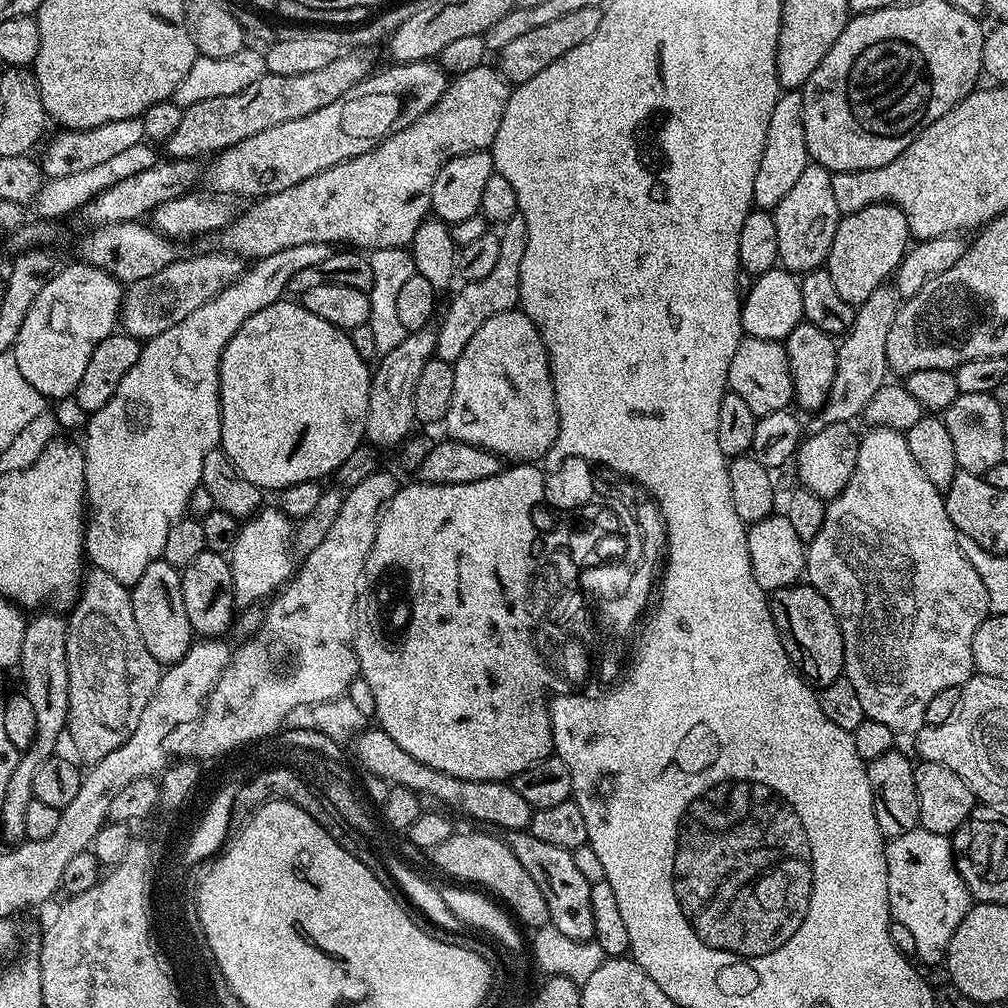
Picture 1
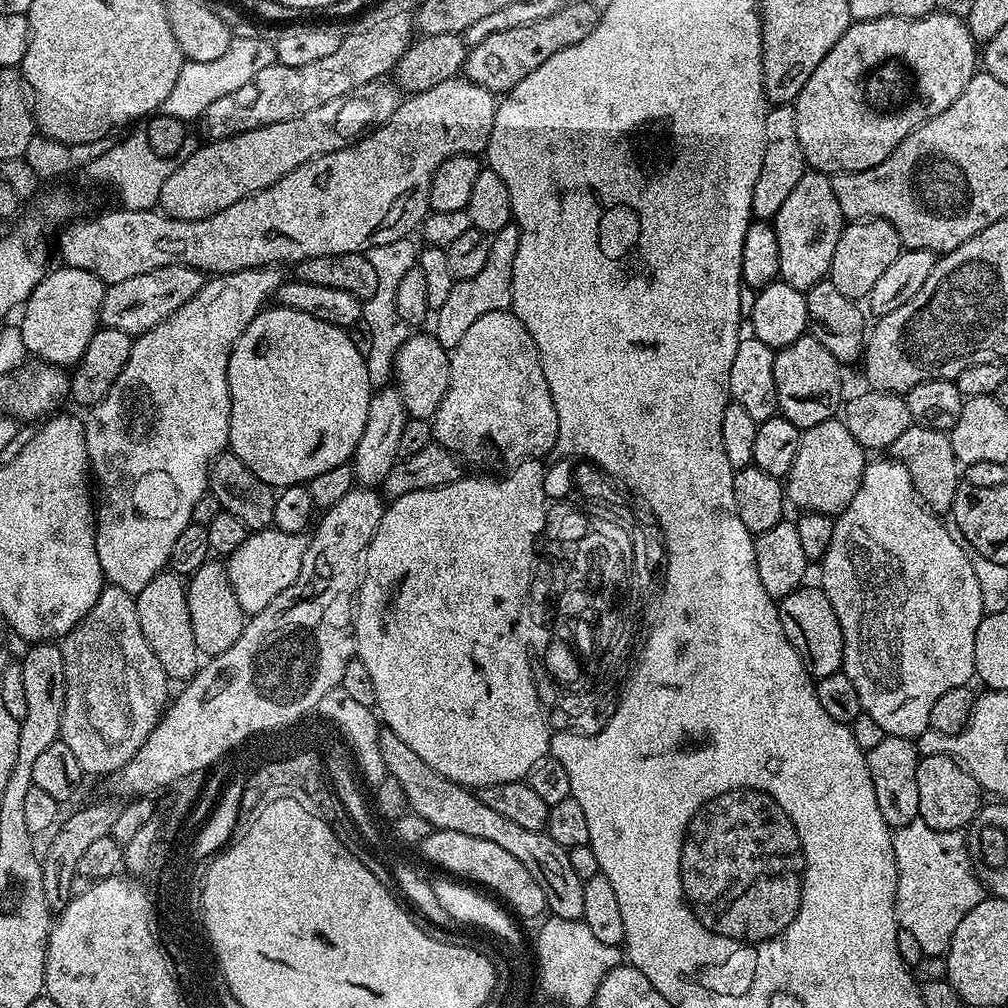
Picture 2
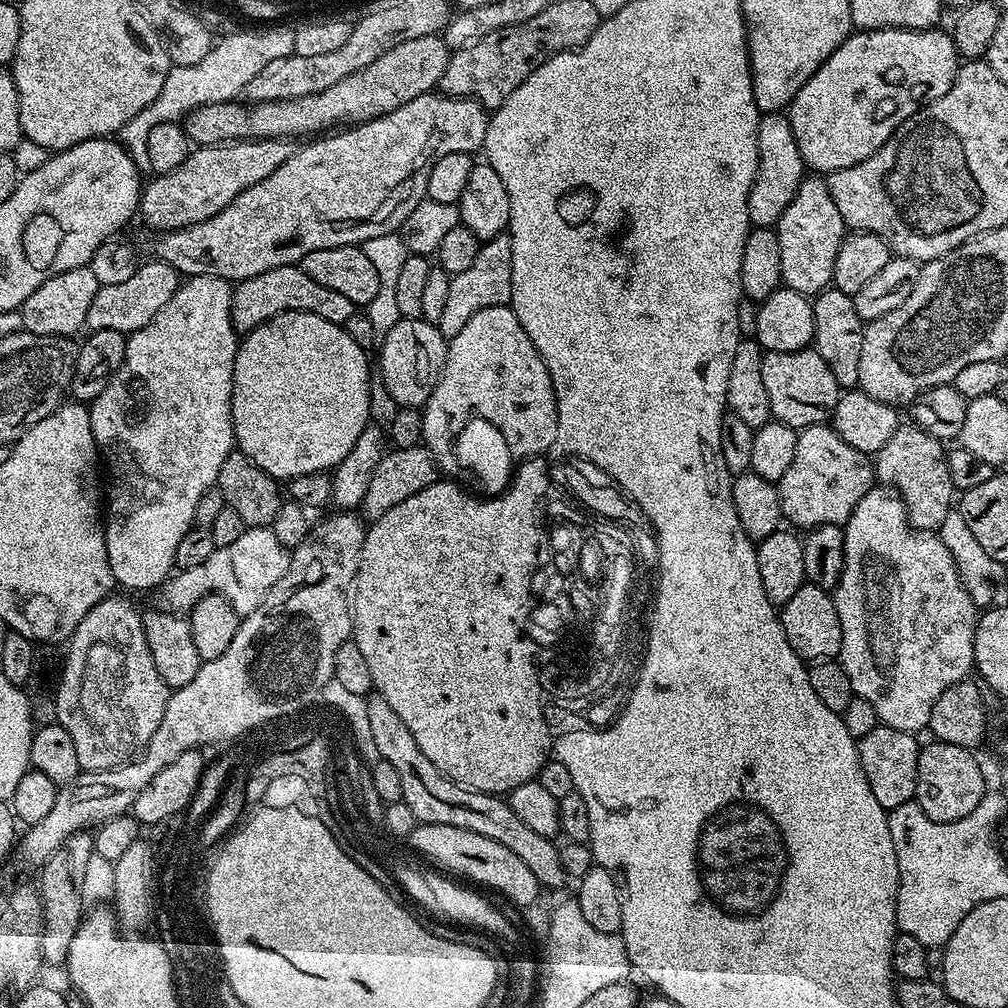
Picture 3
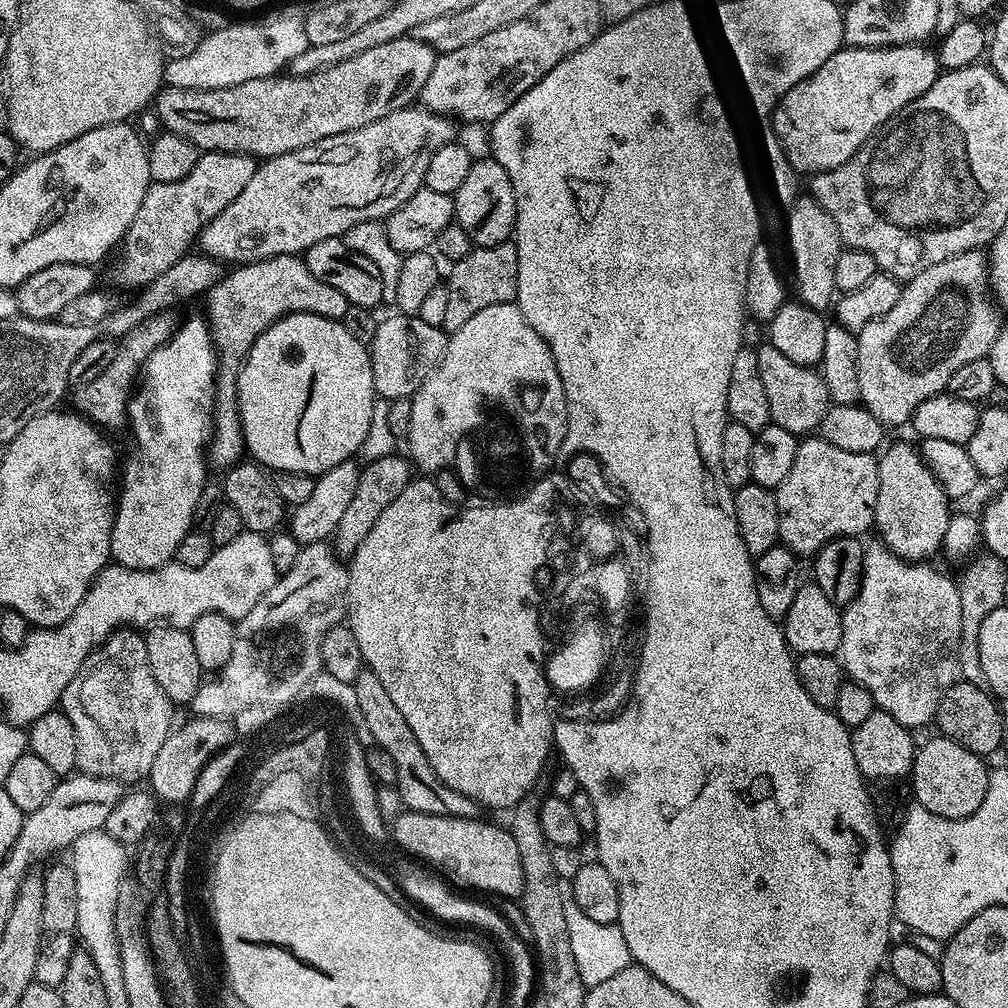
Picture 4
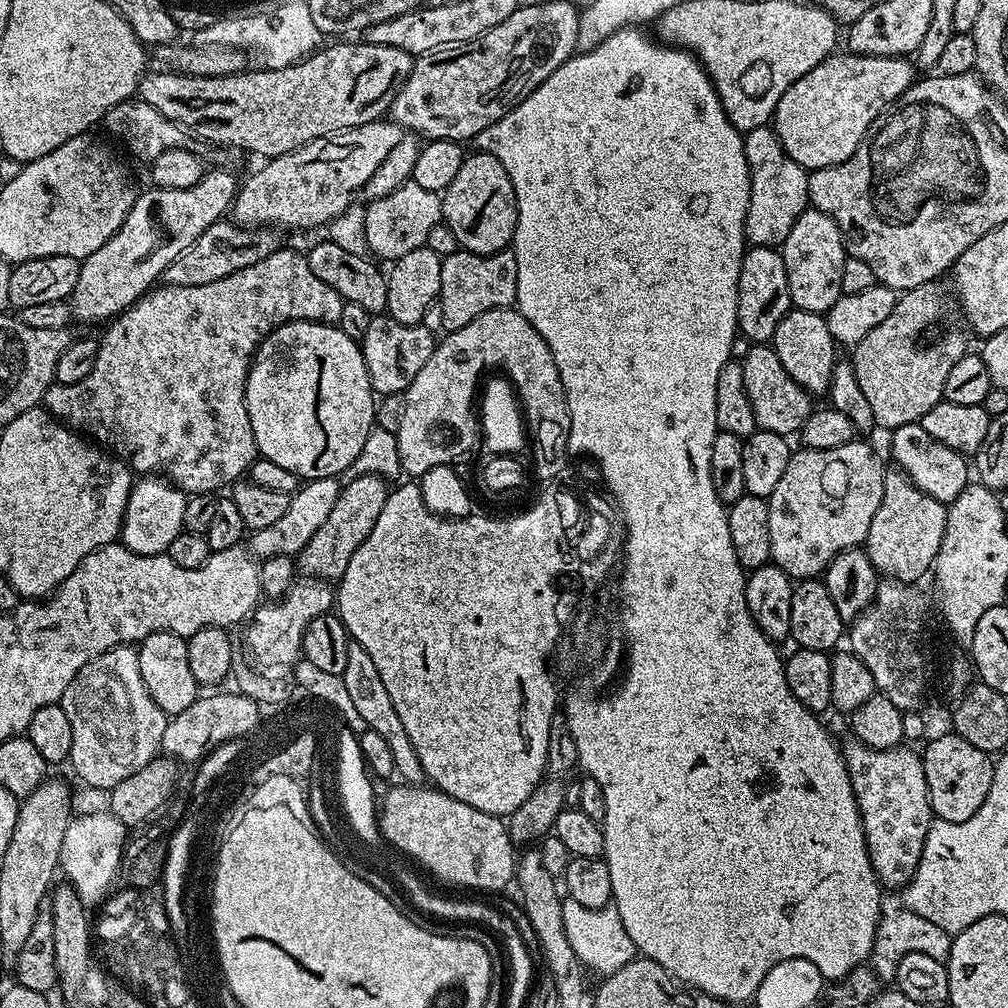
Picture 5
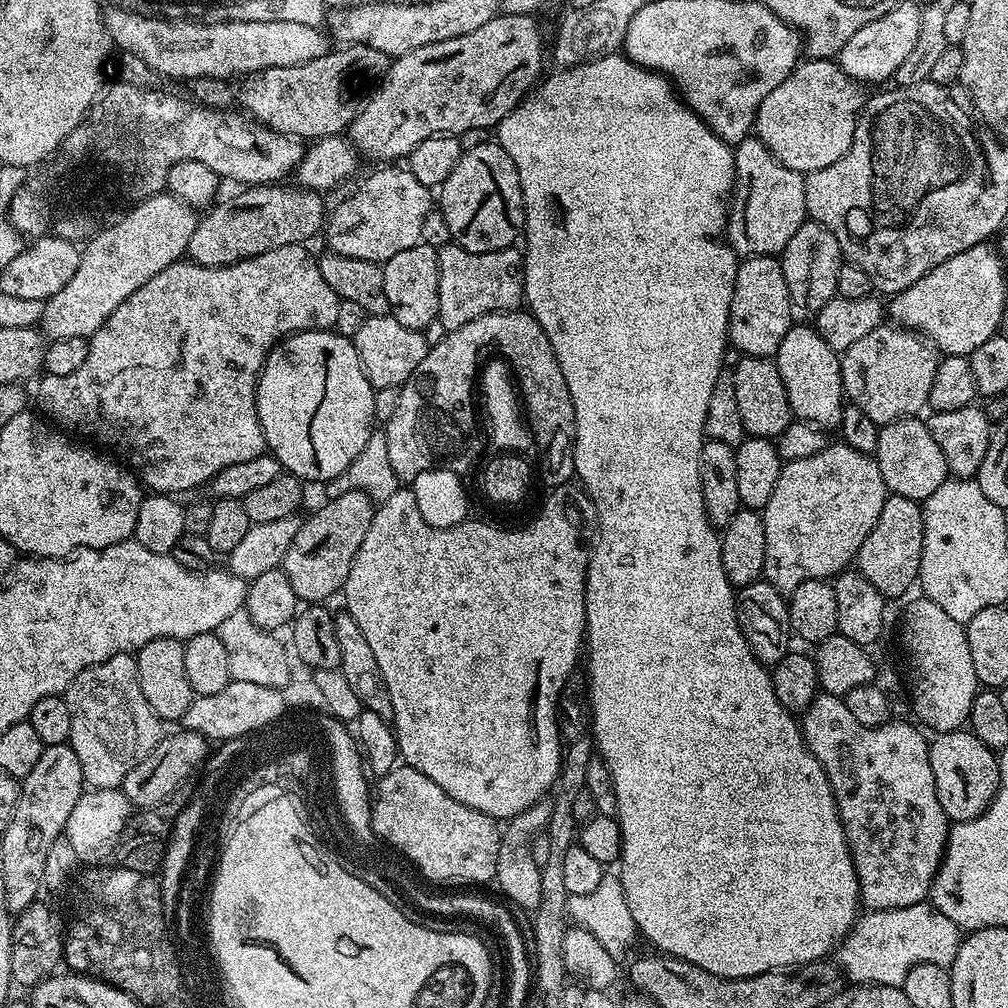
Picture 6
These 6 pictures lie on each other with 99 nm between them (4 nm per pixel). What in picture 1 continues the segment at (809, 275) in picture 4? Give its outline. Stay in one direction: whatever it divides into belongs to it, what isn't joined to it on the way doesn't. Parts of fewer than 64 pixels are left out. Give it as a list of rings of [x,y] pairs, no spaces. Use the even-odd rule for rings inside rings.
[[[809,162],[806,170],[794,182],[794,187],[782,202],[774,209],[778,226],[779,263],[790,272],[803,274],[812,272],[827,261],[834,234],[838,230],[842,214],[838,202],[834,202],[832,173],[821,164]]]

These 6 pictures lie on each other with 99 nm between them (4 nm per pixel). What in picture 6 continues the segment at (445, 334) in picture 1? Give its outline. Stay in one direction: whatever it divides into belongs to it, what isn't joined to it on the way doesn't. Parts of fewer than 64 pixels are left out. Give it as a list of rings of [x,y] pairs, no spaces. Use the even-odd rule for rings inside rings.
[[[455,242],[437,251],[438,317],[446,332],[491,312],[514,312],[524,304],[524,258],[519,247],[497,252],[471,252]]]

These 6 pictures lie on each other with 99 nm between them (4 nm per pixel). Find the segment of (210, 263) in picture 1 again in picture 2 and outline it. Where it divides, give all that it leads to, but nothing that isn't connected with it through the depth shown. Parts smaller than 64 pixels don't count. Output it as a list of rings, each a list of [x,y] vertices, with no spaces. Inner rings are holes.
[[[175,264],[150,270],[146,274],[134,274],[134,278],[107,285],[100,307],[100,324],[106,328],[122,330],[135,338],[158,326],[158,322],[170,318],[170,314],[174,314],[178,306],[186,306],[186,302],[190,302],[190,298],[194,298],[194,294],[202,290],[205,279],[205,273],[198,269]]]

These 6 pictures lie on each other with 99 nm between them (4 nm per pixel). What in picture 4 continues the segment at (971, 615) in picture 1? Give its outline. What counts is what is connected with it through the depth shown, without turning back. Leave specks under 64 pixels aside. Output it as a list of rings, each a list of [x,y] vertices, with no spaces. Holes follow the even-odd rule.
[[[882,542],[875,543],[872,545],[869,543],[865,547],[858,594],[842,608],[842,642],[840,643],[838,656],[842,661],[845,673],[855,683],[862,685],[866,690],[870,690],[870,698],[874,698],[879,711],[890,714],[890,718],[898,718],[898,722],[902,722],[902,726],[906,726],[909,730],[917,730],[916,728],[922,727],[923,724],[931,725],[935,721],[938,702],[942,702],[942,694],[946,694],[948,687],[955,684],[960,676],[959,639],[962,638],[962,598],[960,597],[960,589],[955,579],[952,581],[946,573],[931,568],[931,563],[903,560],[901,556],[895,556]]]

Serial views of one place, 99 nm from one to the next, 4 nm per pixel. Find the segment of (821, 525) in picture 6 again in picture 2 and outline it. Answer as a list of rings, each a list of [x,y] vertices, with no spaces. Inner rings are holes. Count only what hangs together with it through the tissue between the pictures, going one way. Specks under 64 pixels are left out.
[[[833,418],[826,422],[818,422],[818,426],[810,426],[800,433],[798,454],[794,457],[794,466],[790,466],[786,477],[786,500],[796,510],[806,512],[826,512],[839,514],[846,506],[850,506],[850,498],[858,494],[858,486],[862,482],[862,474],[866,463],[866,450],[858,442],[854,442],[854,434],[846,430],[843,419]]]

